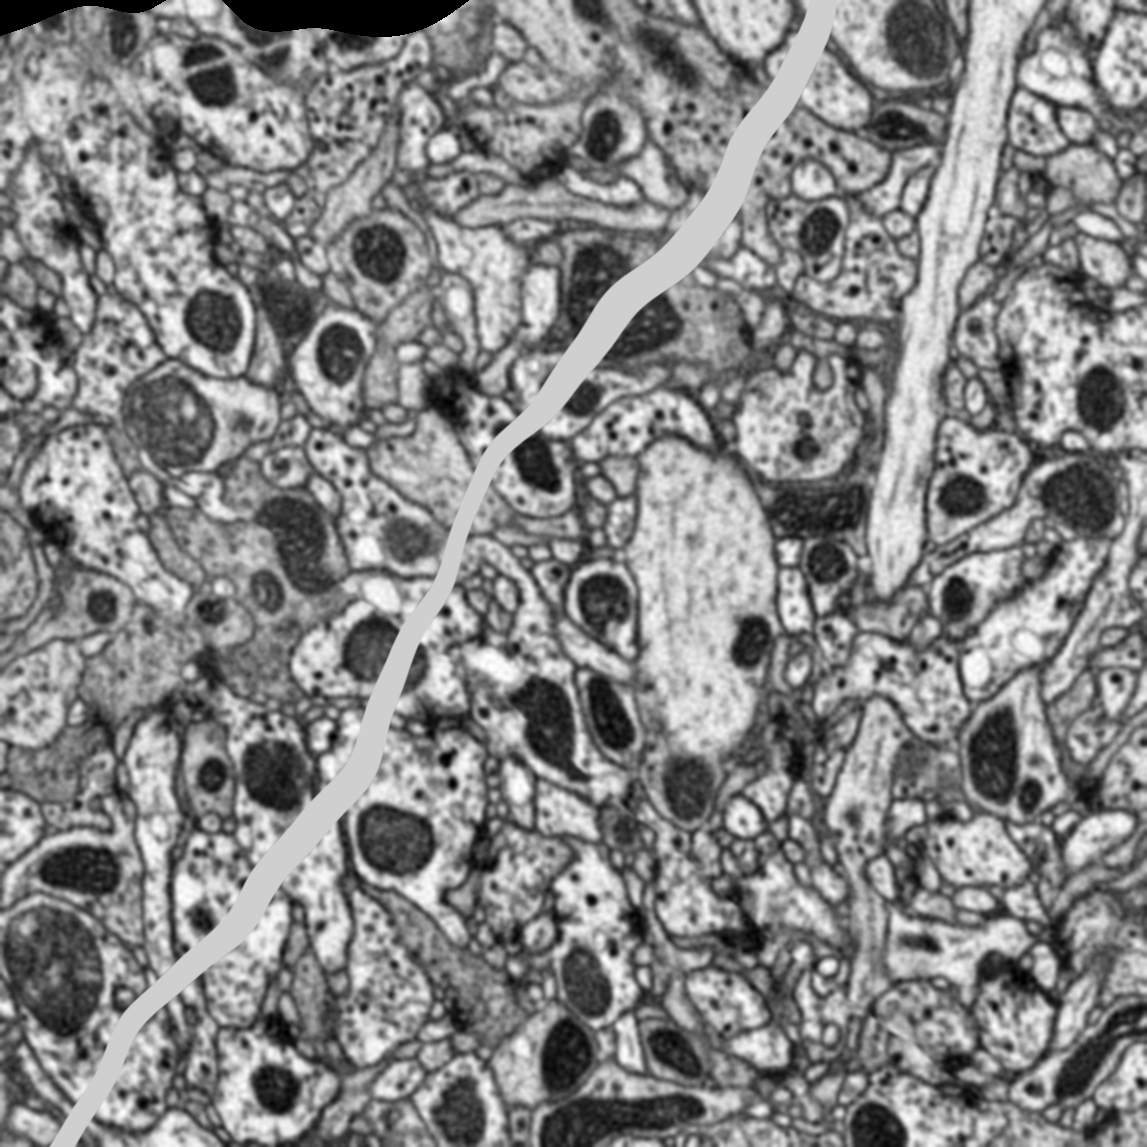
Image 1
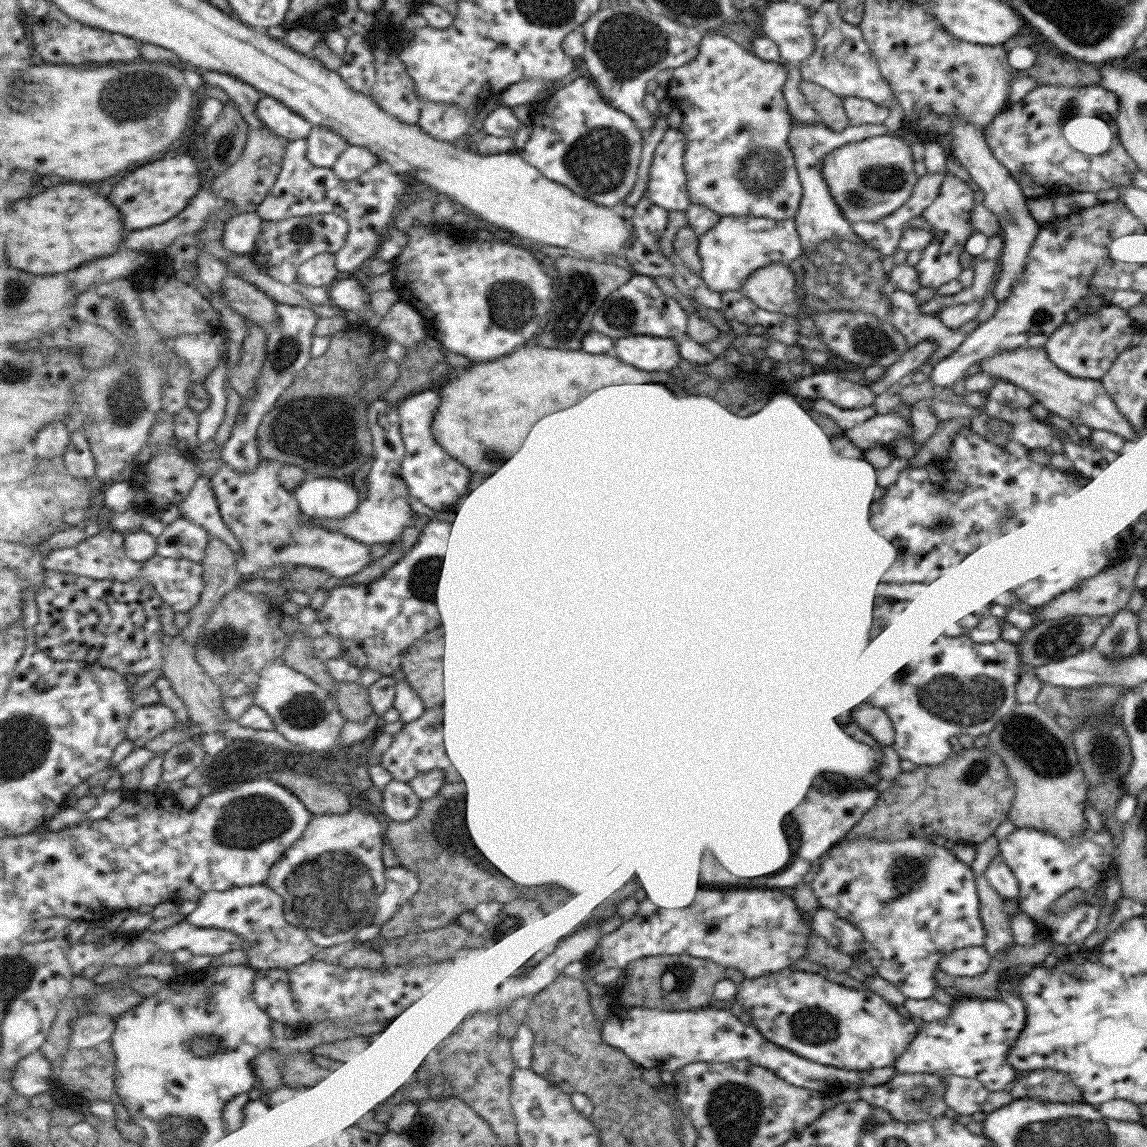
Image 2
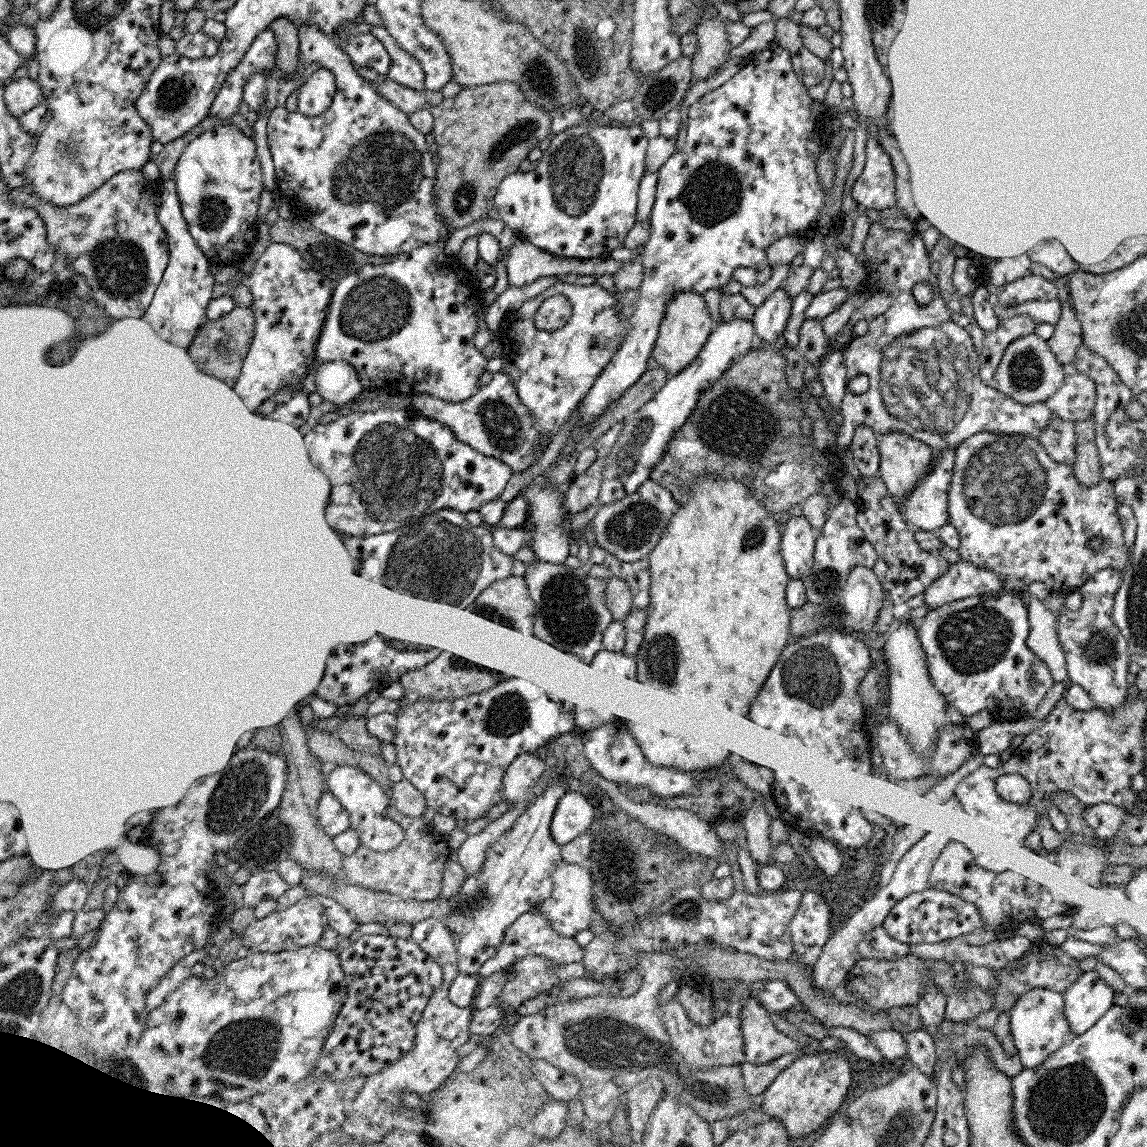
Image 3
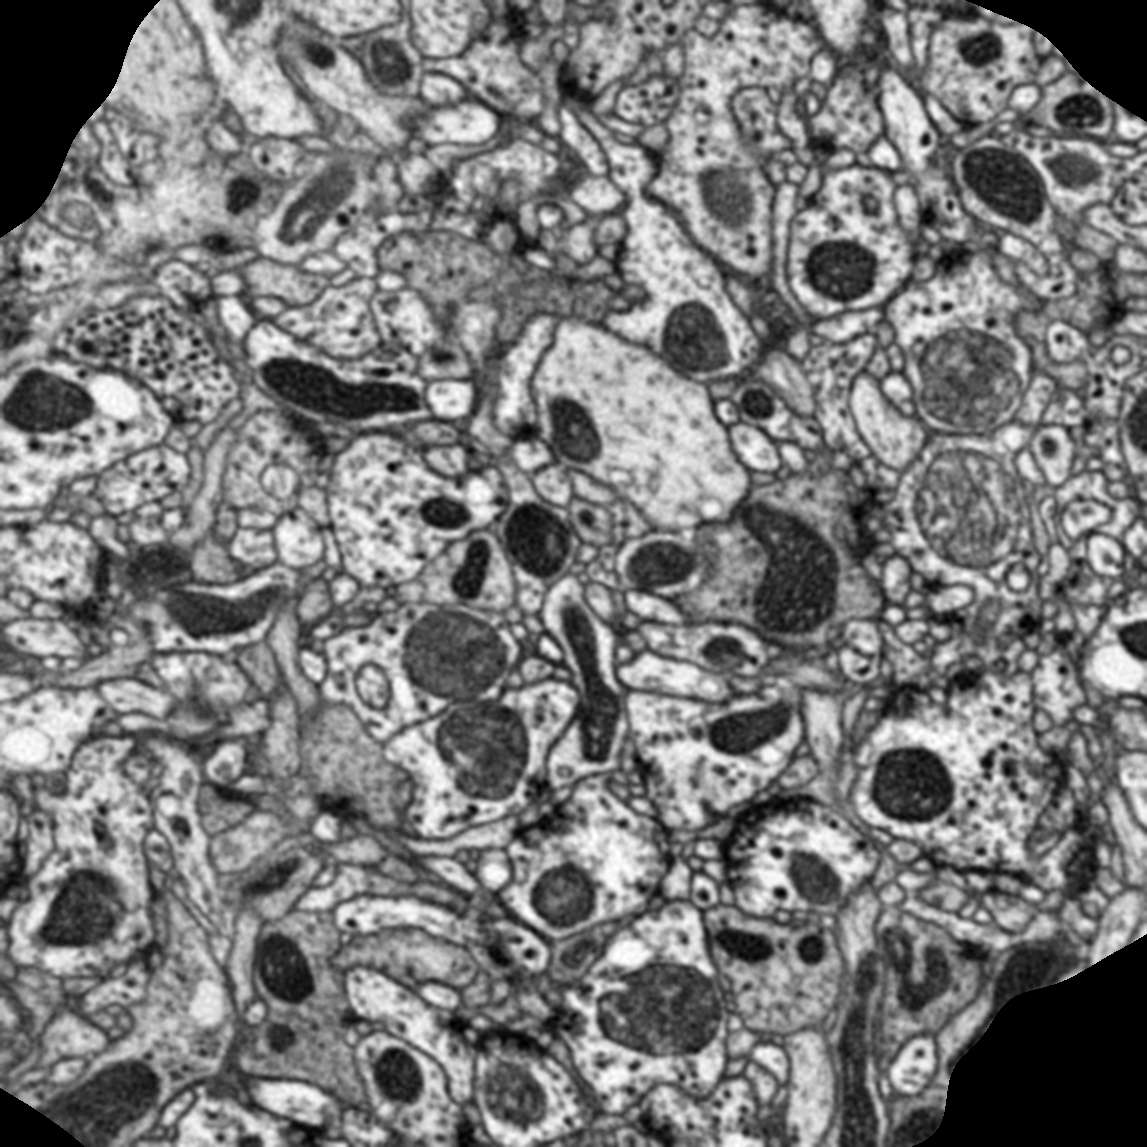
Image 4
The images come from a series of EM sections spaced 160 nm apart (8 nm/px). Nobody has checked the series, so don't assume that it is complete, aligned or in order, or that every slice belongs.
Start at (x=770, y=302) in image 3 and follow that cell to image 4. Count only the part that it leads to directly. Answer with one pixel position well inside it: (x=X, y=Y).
(x=863, y=635)

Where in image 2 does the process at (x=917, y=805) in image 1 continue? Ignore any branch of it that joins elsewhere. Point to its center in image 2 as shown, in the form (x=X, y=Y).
(x=909, y=320)

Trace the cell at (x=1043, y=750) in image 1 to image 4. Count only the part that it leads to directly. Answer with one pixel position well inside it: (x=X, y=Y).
(x=1053, y=450)

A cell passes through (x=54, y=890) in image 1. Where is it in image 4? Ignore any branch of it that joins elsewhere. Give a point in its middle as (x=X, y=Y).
(x=409, y=1094)

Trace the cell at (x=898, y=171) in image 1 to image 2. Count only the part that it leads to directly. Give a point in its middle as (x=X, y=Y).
(x=247, y=96)

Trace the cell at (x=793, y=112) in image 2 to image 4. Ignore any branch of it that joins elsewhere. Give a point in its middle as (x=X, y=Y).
(x=1041, y=386)

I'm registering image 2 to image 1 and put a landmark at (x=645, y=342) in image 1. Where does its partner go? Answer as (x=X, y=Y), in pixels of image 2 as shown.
(x=355, y=431)

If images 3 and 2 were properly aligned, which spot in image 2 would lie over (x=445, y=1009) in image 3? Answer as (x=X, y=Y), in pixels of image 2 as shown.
(x=114, y=556)

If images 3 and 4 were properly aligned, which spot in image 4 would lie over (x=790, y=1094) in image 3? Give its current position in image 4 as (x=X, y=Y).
(x=436, y=35)

